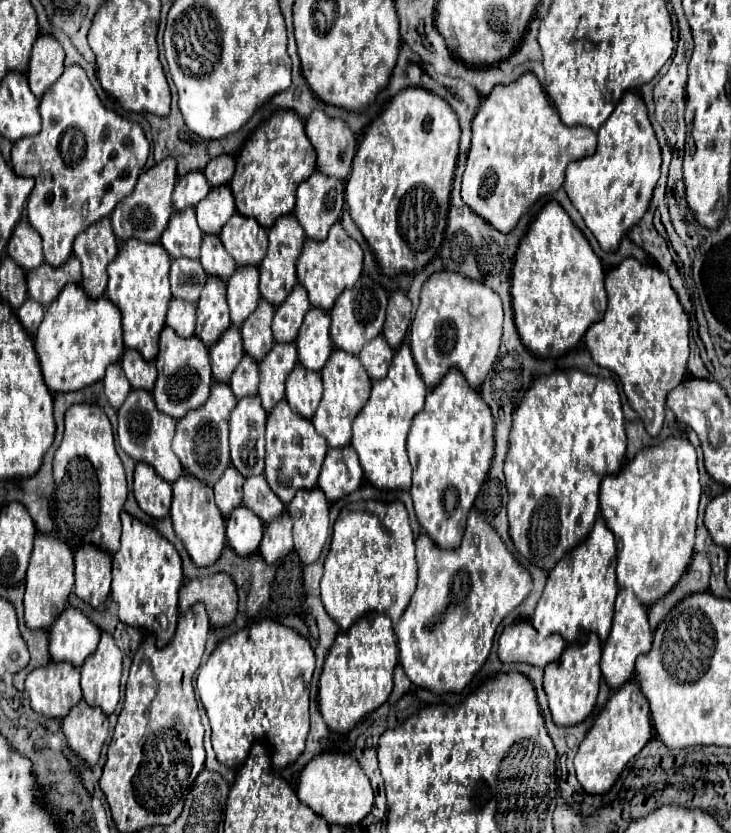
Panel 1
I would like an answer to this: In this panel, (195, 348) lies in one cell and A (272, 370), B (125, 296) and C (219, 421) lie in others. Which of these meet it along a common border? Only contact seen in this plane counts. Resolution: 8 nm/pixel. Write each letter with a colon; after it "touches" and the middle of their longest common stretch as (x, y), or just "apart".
A: apart
B: touches (158, 342)
C: touches (198, 406)

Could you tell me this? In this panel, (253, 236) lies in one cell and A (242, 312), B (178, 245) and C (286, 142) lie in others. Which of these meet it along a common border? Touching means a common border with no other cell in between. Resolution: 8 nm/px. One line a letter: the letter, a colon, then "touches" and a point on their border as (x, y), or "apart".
A: touches (247, 264)
B: apart
C: touches (254, 217)

